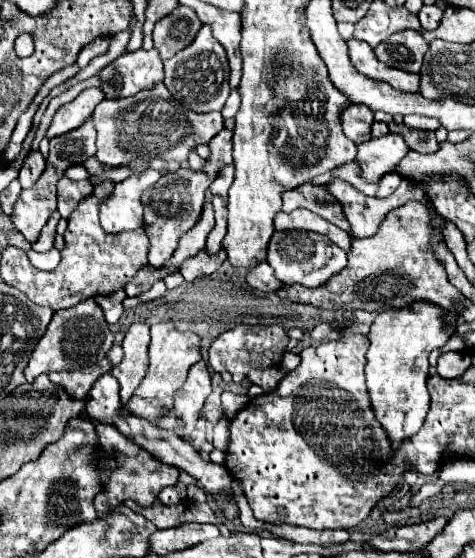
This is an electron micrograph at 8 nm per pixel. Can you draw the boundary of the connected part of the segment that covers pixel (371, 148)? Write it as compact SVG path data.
M387 134L379 140L367 140L357 144L357 162L363 168L367 182L379 182L383 174L395 170L395 164L405 158L411 148L401 134Z

